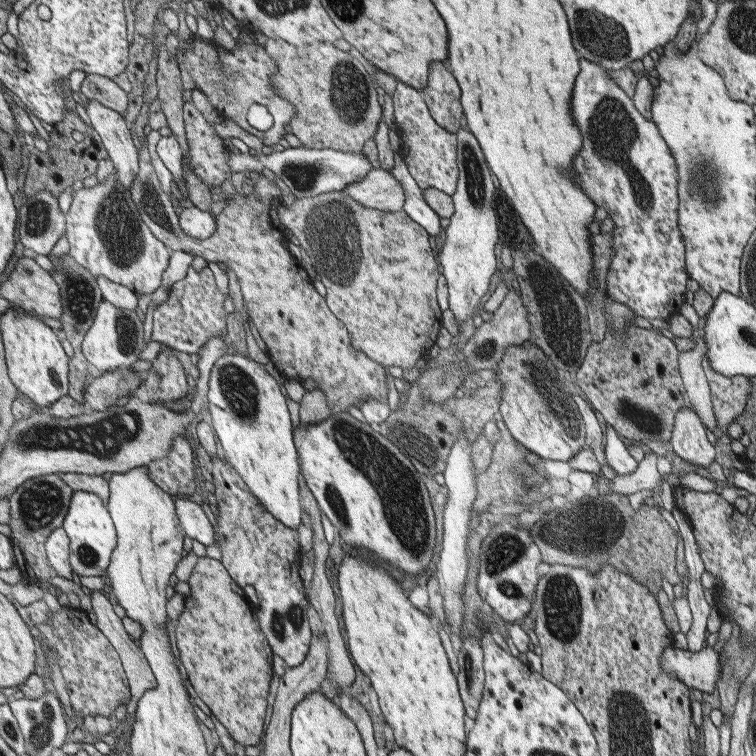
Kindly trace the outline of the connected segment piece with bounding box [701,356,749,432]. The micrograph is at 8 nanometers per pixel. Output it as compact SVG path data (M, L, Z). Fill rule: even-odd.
M702 356L701 366L704 370L710 390L710 402L715 416L716 427L726 432L729 424L741 415L745 396L749 392L749 377L723 376L715 372Z

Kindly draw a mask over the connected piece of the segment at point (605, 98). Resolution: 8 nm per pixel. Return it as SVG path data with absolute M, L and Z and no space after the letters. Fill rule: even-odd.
M584 58L580 60L581 70L571 94L571 116L581 132L583 144L581 152L577 152L572 161L573 178L581 191L596 202L597 208L603 208L614 222L610 232L613 254L606 272L606 294L611 300L628 306L634 316L667 320L667 316L683 303L688 273L683 266L683 240L677 230L675 184L679 182L679 174L675 174L673 158L653 121L636 109L632 99L608 77L604 67Z

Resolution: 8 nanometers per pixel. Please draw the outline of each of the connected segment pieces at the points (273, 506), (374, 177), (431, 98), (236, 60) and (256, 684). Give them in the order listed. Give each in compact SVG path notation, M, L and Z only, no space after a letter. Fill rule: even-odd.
M243 355L220 356L210 370L207 409L224 461L233 466L251 494L275 520L286 528L297 530L297 524L301 522L297 494L299 464L294 442L291 442L291 420L285 396L263 365Z
M372 168L357 182L344 186L343 193L367 208L397 212L402 210L404 192L389 170Z
M441 62L431 64L427 86L421 89L421 93L432 120L439 127L450 133L460 129L459 122L463 118L463 112L459 106L459 88L455 84L455 78Z
M194 39L189 42L191 50L181 60L181 66L185 66L188 75L195 84L195 88L201 91L220 116L227 118L239 125L243 130L262 140L262 144L270 146L275 144L285 134L285 124L296 114L294 105L276 94L271 87L269 78L275 74L276 66L273 60L267 56L264 48L253 42L235 41L234 50L227 51L213 45ZM252 104L265 106L272 116L273 124L269 130L255 130L247 121L246 114Z
M199 557L197 559L187 584L190 586L190 592L188 596L184 597L184 611L177 618L177 627L175 628L175 646L177 646L177 652L180 654L182 669L185 670L189 677L189 682L192 682L198 698L211 710L213 716L226 728L229 736L235 742L244 747L256 746L259 742L265 742L265 727L269 724L269 718L272 717L273 712L273 705L269 706L269 694L273 694L273 678L271 676L272 674L277 675L277 666L273 666L272 646L268 645L265 633L259 628L259 622L257 622L259 620L257 616L258 606L253 605L253 602L249 601L249 594L243 594L243 589L237 586L237 583L228 575L220 561L210 557Z

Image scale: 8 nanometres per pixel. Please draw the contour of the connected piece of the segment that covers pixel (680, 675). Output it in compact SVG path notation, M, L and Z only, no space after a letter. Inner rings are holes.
M704 646L699 652L669 647L663 650L659 667L665 675L682 682L690 689L709 692L720 677L719 654Z

